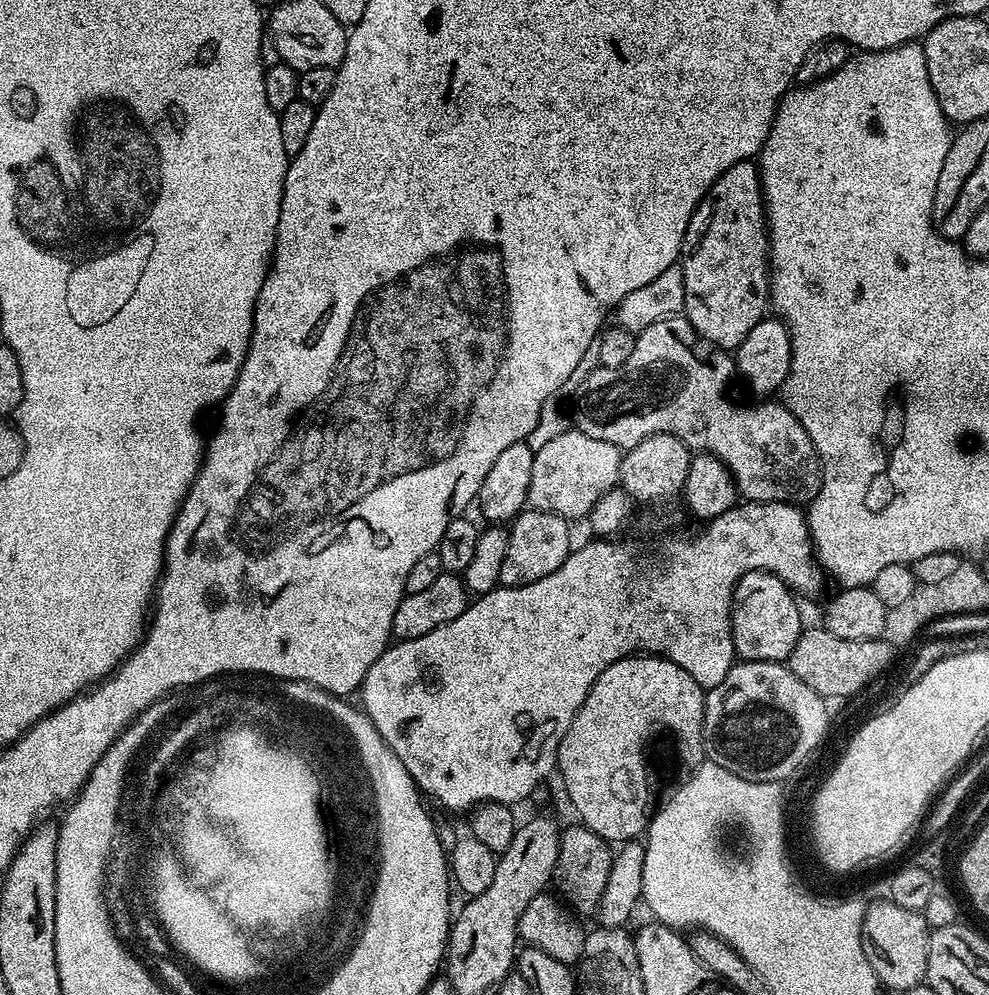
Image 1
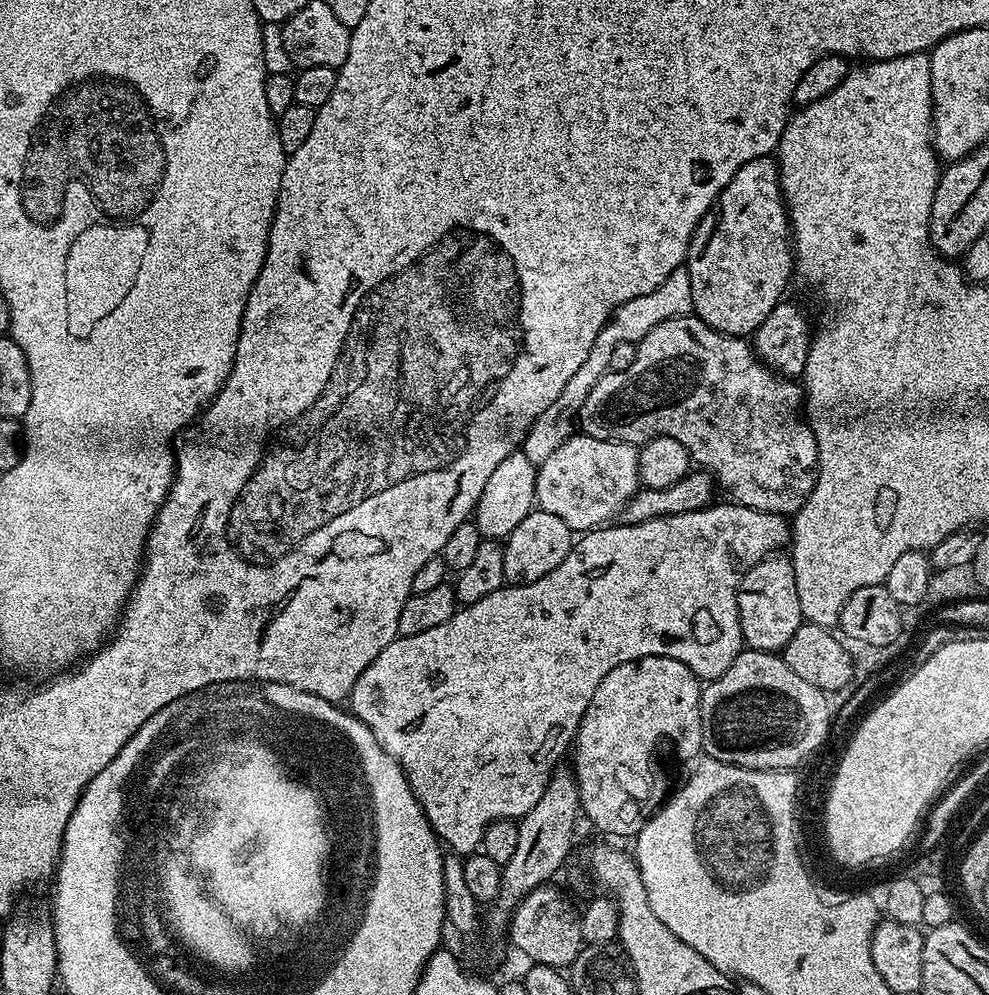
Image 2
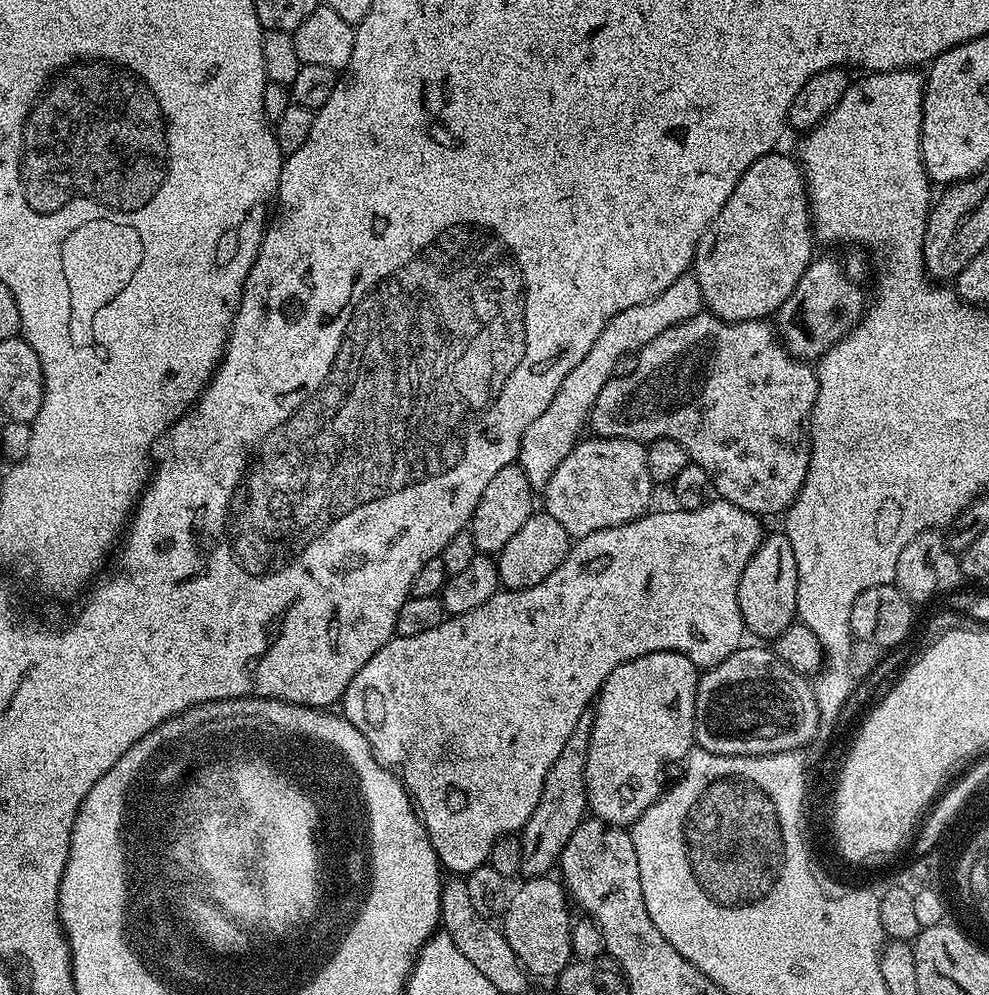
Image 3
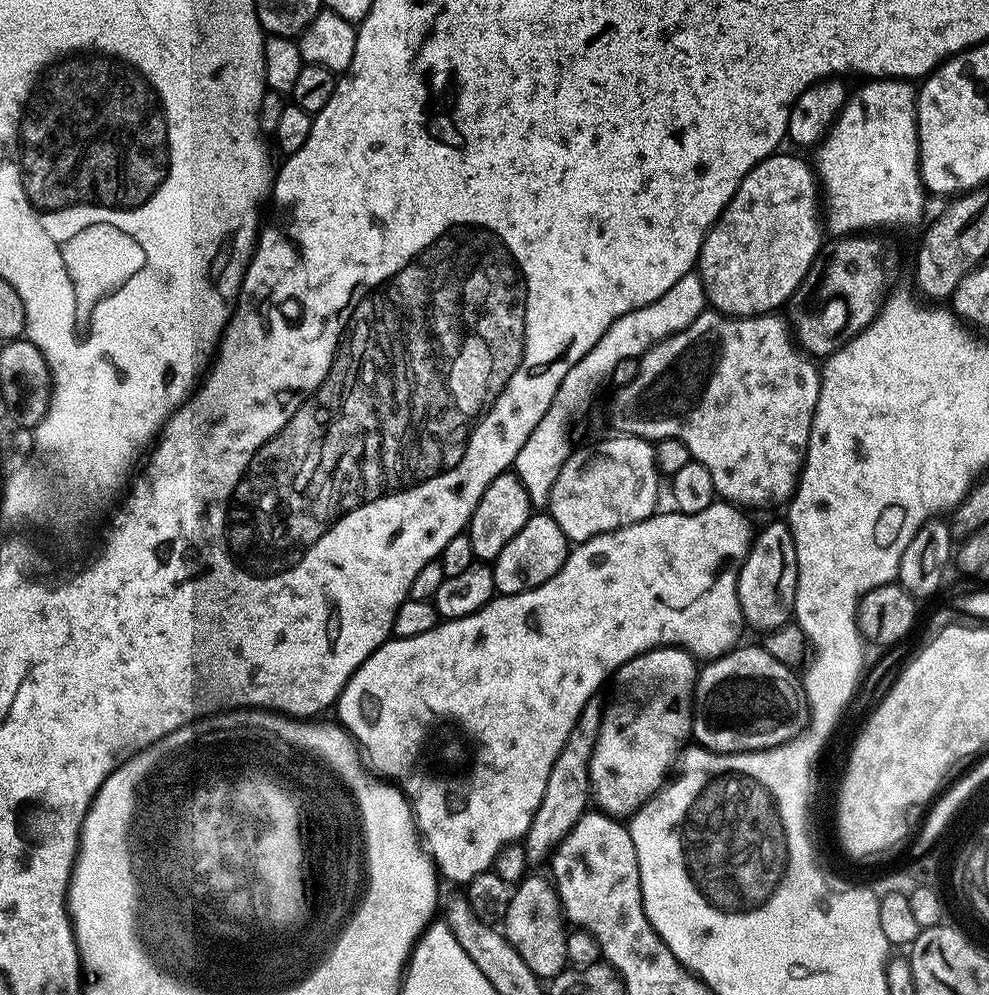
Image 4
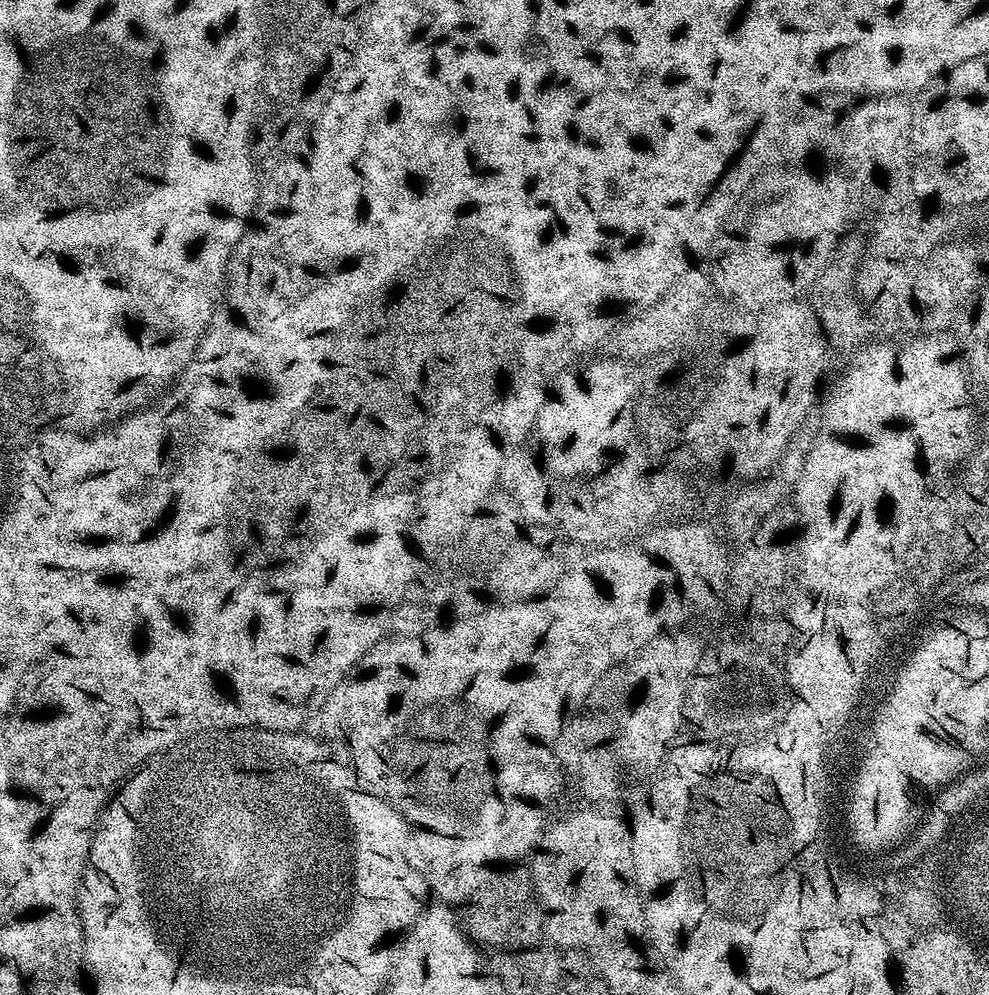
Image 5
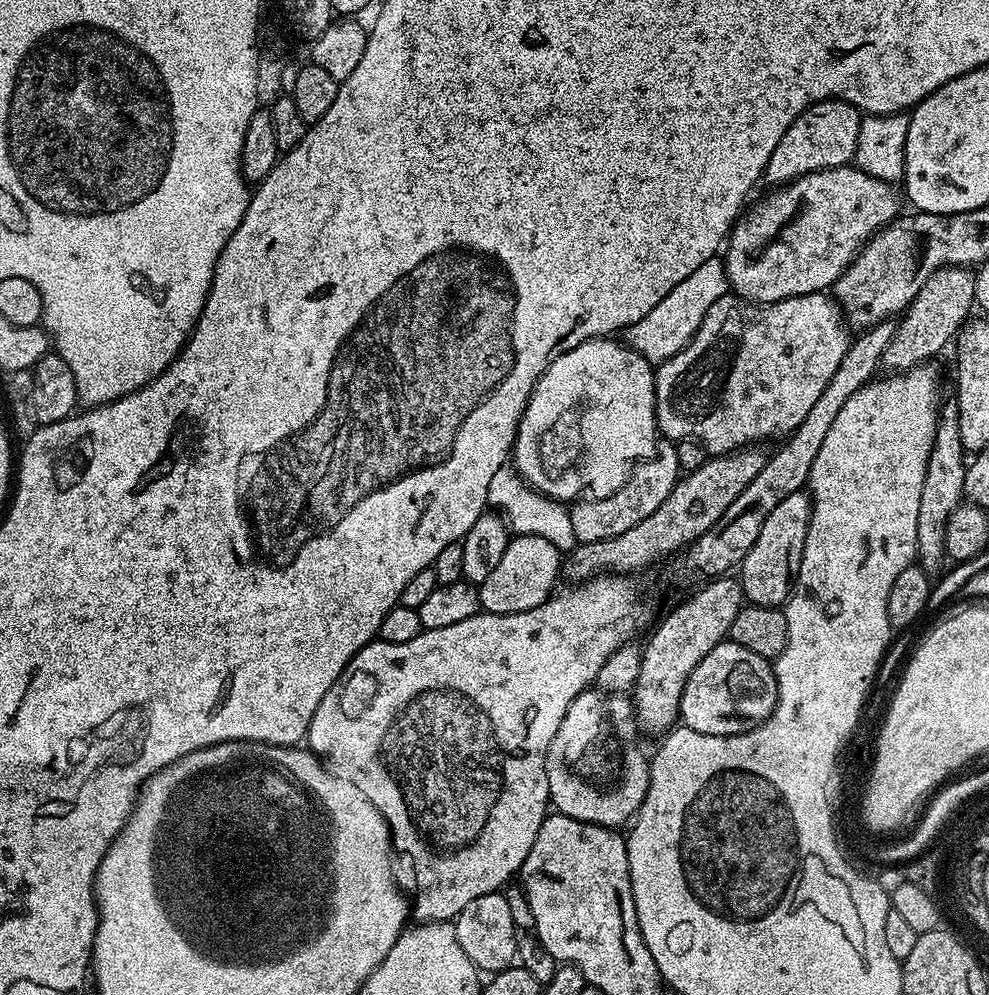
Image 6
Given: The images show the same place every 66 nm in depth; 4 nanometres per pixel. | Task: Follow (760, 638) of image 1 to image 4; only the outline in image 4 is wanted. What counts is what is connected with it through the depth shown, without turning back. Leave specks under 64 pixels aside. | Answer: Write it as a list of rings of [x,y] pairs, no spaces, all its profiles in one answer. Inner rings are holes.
[[[783,519],[768,524],[755,533],[752,548],[740,565],[740,575],[736,577],[736,602],[743,623],[752,628],[760,628],[761,633],[772,632],[793,619],[796,610],[796,547],[792,531]]]

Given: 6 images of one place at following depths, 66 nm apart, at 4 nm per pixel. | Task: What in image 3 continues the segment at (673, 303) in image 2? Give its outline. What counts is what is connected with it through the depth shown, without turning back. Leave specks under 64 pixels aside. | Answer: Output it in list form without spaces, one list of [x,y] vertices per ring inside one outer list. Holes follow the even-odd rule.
[[[685,274],[674,278],[674,282],[670,282],[662,294],[650,298],[650,302],[638,302],[638,306],[630,306],[630,310],[622,310],[622,314],[614,314],[614,318],[606,322],[602,334],[594,338],[590,354],[586,354],[586,358],[582,358],[582,362],[578,362],[578,366],[574,366],[574,370],[562,378],[558,394],[554,394],[554,398],[550,398],[550,406],[546,406],[546,410],[542,410],[542,414],[530,422],[522,438],[518,465],[525,472],[533,490],[545,488],[550,482],[550,474],[554,474],[558,468],[558,462],[562,462],[562,458],[566,458],[566,454],[576,448],[582,436],[580,431],[589,423],[592,407],[602,386],[613,379],[618,358],[632,353],[639,354],[647,344],[654,342],[654,338],[658,338],[658,334],[662,334],[662,330],[684,324],[690,318],[700,315],[703,308],[704,299],[698,290],[695,275]]]

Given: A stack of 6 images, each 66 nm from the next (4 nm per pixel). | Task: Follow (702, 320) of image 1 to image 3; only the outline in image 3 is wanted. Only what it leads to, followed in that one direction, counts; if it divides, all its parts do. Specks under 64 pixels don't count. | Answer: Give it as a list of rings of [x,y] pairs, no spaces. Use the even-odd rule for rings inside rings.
[[[780,150],[766,153],[754,161],[742,174],[738,186],[726,198],[726,206],[706,226],[696,247],[694,275],[698,290],[702,292],[704,308],[712,315],[726,322],[746,322],[771,317],[790,298],[794,286],[802,278],[814,259],[812,253],[814,233],[810,219],[808,189],[804,183],[804,173],[795,159],[783,156]]]

